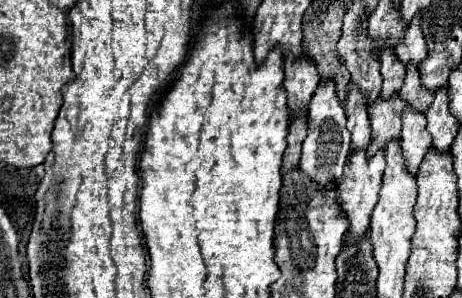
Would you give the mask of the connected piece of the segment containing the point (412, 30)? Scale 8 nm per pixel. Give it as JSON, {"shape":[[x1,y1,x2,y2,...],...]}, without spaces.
{"shape":[[416,17,416,21,412,21,412,25,408,25,408,29,406,29,406,37,400,41,400,45,394,47,394,51,402,63,420,65,428,53,420,25,422,25,422,17]]}

